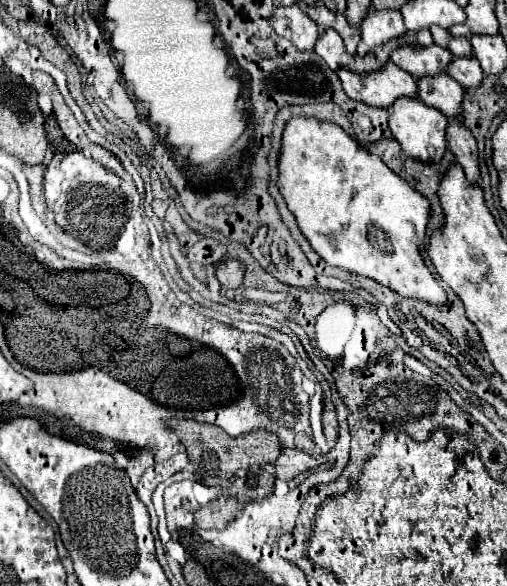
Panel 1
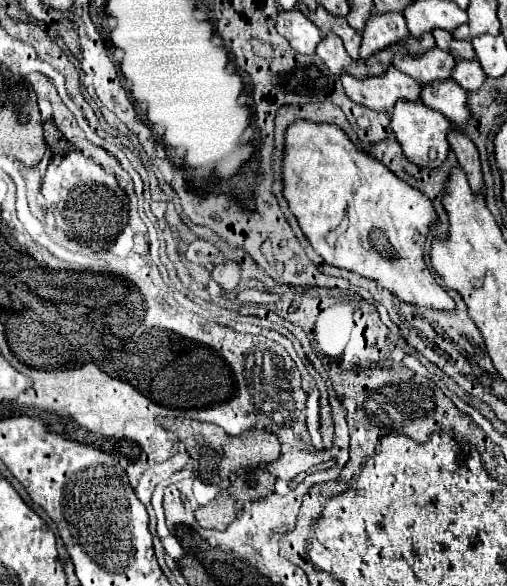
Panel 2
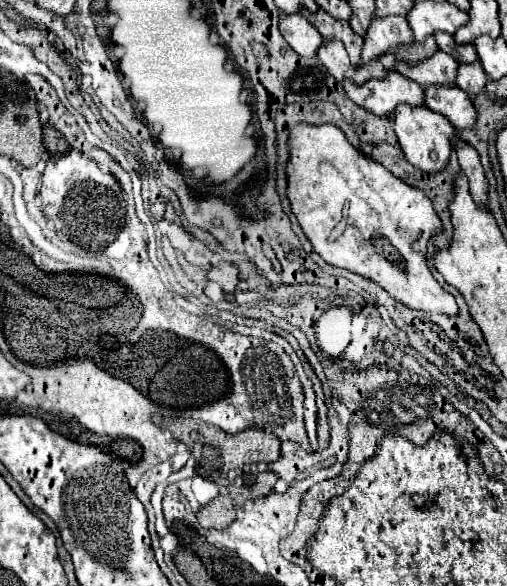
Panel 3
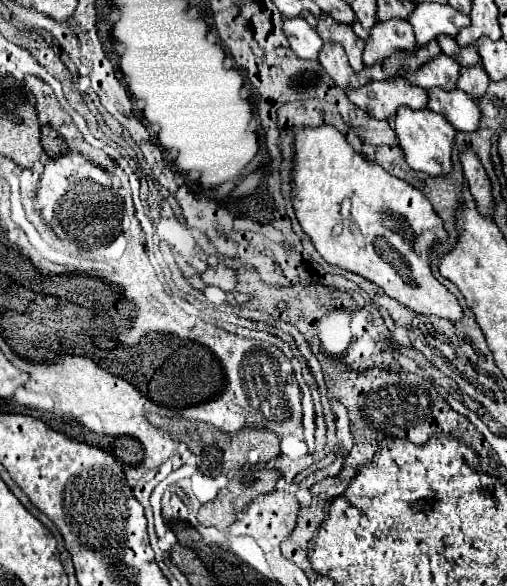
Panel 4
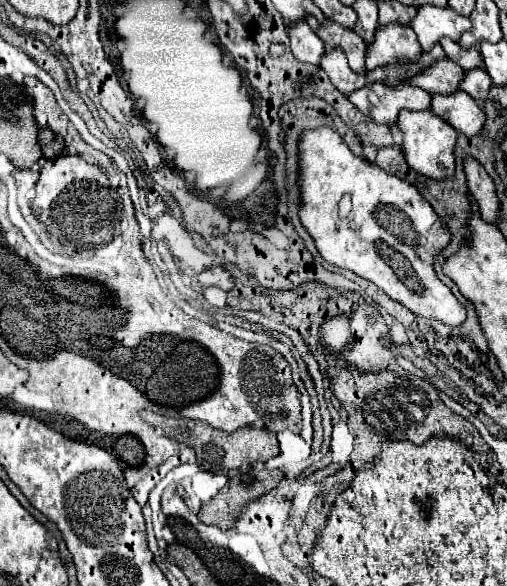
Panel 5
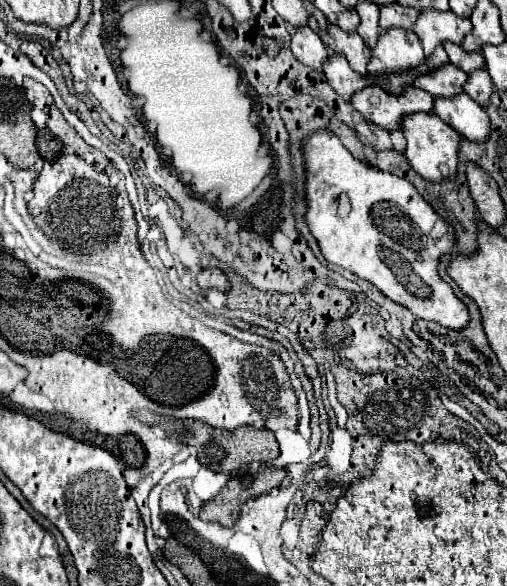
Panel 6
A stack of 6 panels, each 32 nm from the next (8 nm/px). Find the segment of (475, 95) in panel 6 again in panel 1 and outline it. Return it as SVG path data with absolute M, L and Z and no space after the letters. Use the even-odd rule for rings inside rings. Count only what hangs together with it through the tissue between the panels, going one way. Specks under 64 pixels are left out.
M452 56L452 62L448 64L448 74L464 88L476 88L476 84L480 84L480 78L484 78L480 62L474 56Z

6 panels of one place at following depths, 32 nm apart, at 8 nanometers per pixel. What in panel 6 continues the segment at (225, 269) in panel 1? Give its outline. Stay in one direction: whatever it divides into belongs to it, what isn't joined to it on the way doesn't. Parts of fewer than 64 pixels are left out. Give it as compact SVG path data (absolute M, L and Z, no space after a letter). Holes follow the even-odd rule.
M204 268L198 276L196 276L198 284L202 290L208 290L208 288L218 288L222 292L228 292L230 290L230 280L226 276L226 272L222 272L220 268Z

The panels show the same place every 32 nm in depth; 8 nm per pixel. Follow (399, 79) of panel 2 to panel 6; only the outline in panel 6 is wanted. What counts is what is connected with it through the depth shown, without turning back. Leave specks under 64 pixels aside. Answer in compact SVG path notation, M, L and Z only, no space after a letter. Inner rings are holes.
M374 84L356 92L350 102L358 112L362 112L366 120L392 132L400 128L404 114L412 114L418 110L432 112L434 98L416 86L404 88L402 94L392 94Z

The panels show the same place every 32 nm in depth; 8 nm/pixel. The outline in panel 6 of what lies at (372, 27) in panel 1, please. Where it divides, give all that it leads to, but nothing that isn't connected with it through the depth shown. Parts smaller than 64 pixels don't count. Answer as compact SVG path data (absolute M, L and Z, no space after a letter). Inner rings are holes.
M388 28L382 30L368 60L370 74L382 74L384 70L408 70L424 60L420 40L412 30Z

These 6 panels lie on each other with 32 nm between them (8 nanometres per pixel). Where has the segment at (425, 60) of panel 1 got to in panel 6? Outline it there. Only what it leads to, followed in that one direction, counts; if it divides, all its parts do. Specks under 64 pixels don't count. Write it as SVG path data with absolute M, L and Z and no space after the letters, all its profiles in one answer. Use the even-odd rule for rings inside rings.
M452 62L424 74L424 76L418 76L412 86L416 88L422 88L426 92L430 92L432 96L444 96L444 98L450 98L450 96L456 96L462 92L462 84L466 82L466 72L460 70L458 66L454 66Z

